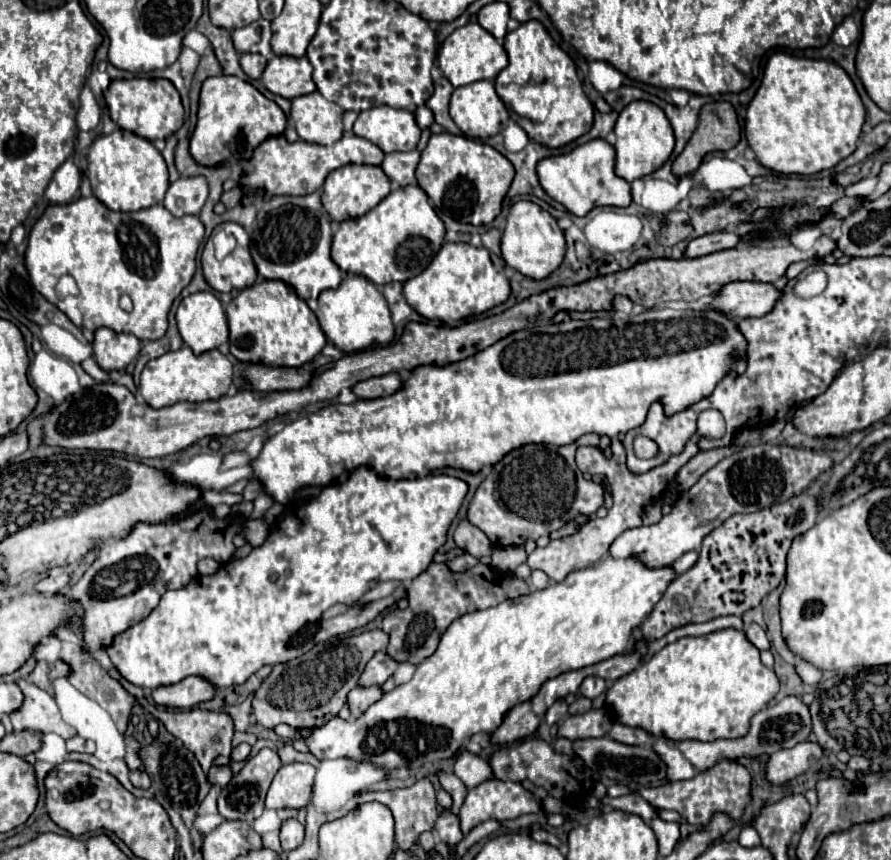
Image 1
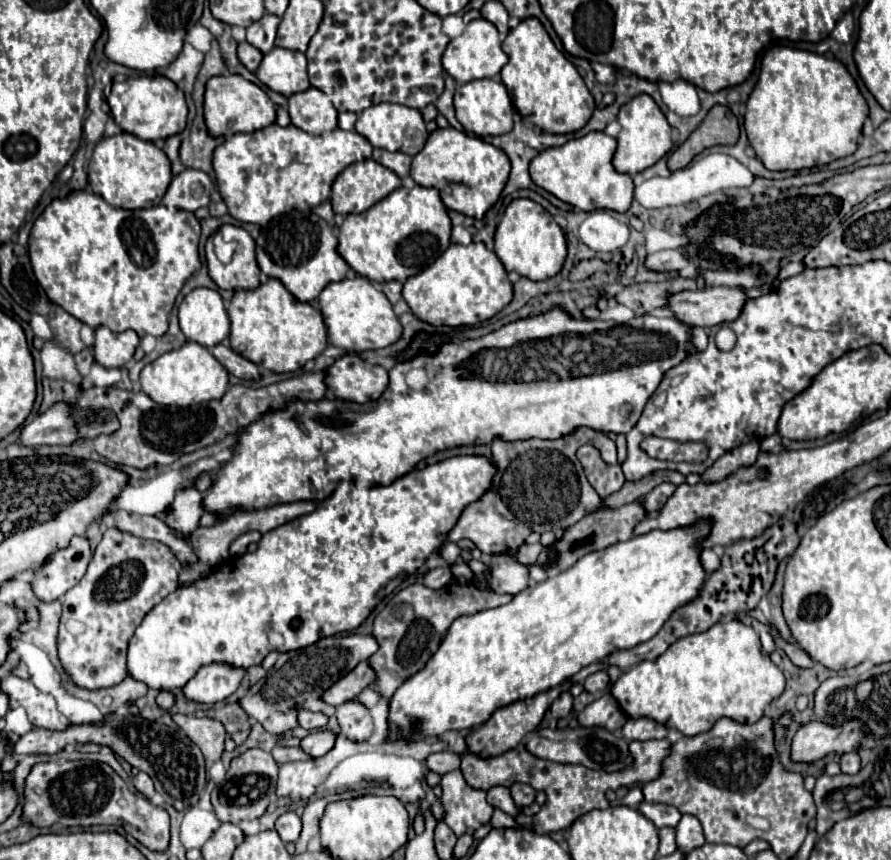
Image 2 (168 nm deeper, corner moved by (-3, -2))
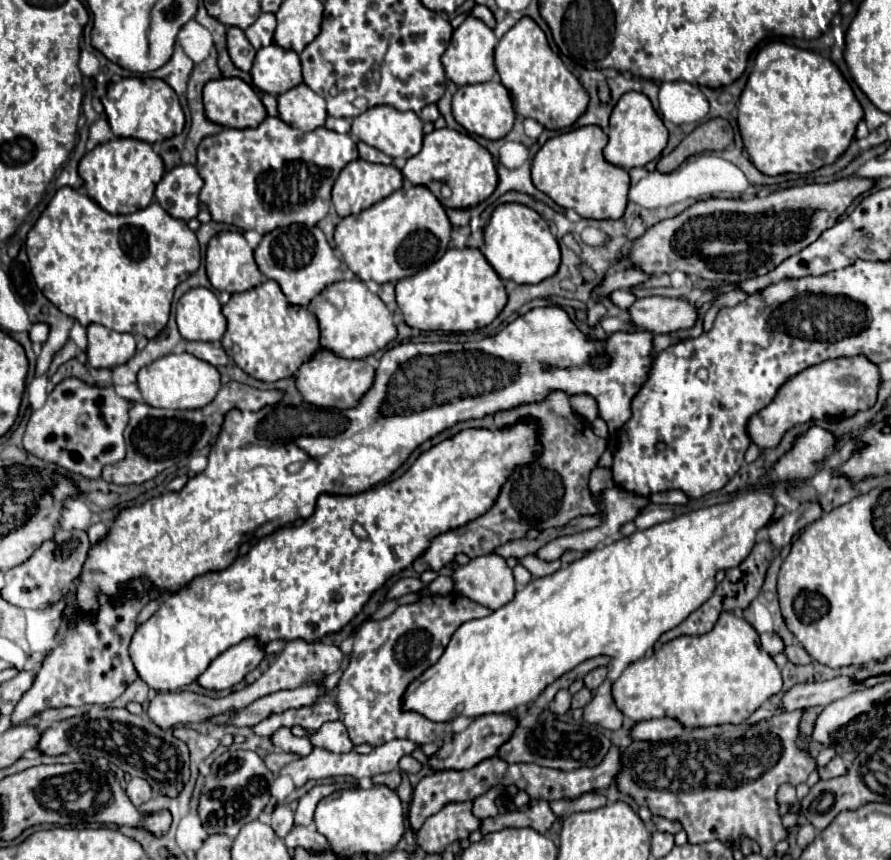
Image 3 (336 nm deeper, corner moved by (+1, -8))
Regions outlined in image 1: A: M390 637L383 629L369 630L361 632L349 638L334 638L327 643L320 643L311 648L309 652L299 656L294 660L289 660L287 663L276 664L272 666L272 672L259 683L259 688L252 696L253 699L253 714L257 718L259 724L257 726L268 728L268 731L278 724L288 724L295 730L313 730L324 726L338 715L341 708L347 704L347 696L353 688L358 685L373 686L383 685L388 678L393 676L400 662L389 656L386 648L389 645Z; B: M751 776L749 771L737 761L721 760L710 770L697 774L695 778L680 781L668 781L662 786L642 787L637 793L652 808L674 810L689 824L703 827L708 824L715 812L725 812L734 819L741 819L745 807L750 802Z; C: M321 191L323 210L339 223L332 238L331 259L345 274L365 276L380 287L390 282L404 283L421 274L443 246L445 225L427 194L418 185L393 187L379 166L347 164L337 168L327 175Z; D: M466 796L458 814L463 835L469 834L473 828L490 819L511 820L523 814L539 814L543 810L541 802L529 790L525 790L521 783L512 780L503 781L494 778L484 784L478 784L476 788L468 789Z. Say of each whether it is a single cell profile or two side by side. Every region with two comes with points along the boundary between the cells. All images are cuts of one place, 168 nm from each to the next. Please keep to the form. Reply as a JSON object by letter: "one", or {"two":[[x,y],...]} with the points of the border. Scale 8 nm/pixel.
{"A":{"two":[[385,651],[379,650],[372,656],[364,666],[357,682],[358,684]]},"B":"one","C":{"two":[[394,187],[385,197],[359,217],[344,219],[339,223]]},"D":"one"}

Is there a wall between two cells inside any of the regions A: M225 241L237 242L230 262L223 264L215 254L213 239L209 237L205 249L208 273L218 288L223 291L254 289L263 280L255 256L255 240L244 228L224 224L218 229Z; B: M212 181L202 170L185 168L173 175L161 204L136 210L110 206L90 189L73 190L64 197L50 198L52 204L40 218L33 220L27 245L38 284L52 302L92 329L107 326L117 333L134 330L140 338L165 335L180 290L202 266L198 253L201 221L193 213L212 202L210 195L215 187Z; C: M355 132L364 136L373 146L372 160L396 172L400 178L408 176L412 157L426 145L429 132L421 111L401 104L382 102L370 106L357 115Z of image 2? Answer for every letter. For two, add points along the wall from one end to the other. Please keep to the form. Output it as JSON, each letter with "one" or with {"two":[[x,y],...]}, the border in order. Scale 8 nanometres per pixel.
{"A":"one","B":{"two":[[161,204],[172,209],[186,209],[192,213]]},"C":{"two":[[373,148],[381,147],[390,151],[403,151],[412,156]]}}

